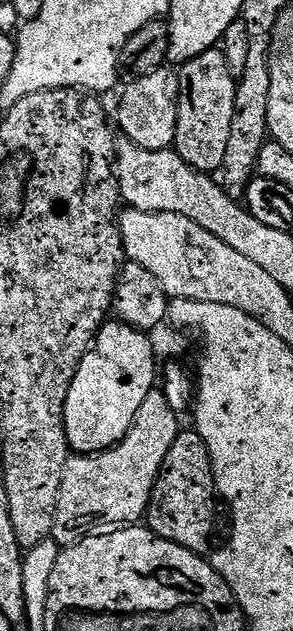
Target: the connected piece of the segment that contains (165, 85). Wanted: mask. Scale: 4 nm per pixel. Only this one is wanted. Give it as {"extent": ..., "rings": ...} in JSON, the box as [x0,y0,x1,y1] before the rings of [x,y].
{"extent":[114,67,180,149],"rings":[[[165,67],[150,71],[150,75],[131,78],[127,82],[124,94],[120,97],[120,106],[114,113],[114,121],[119,132],[138,147],[147,149],[172,149],[176,143],[178,127],[178,99],[180,98],[180,75],[175,68]]]}

